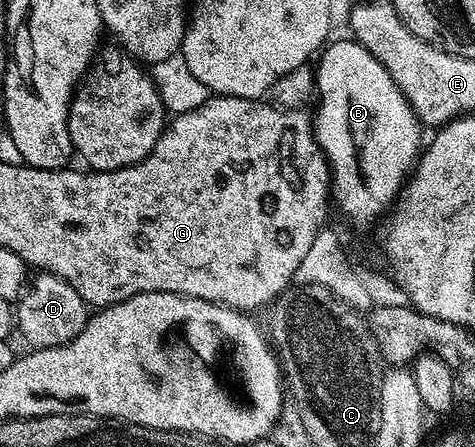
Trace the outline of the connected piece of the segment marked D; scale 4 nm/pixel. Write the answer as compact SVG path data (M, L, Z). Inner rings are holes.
M36 273L17 302L17 330L18 333L19 330L23 333L24 340L28 342L26 345L31 348L53 348L73 340L85 328L88 317L89 307L77 292L77 288L73 288L73 284L61 280L61 276L56 274Z

